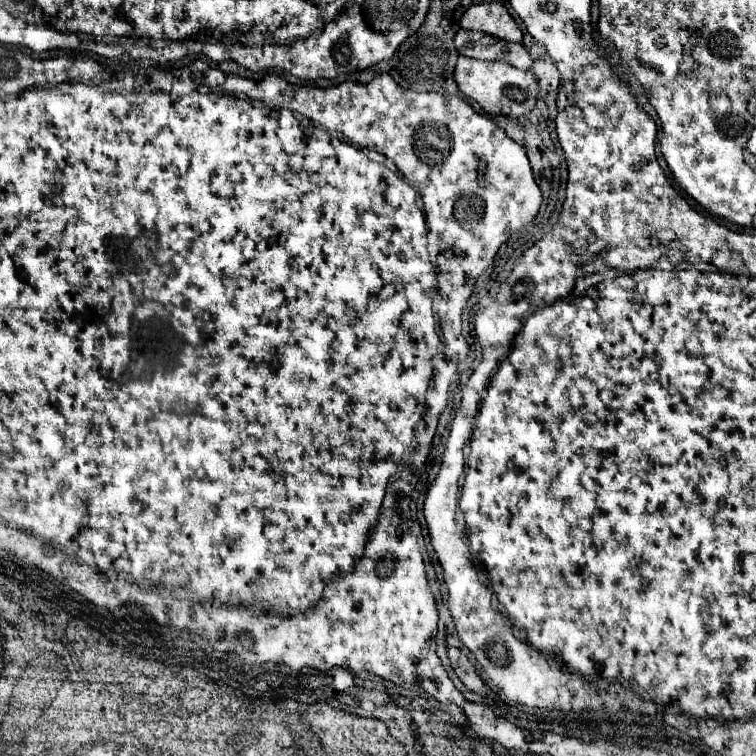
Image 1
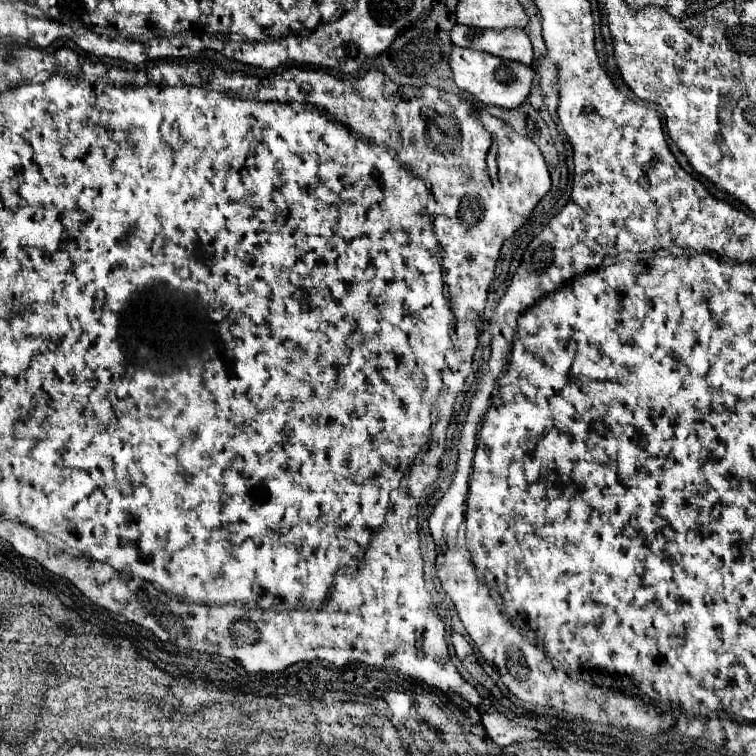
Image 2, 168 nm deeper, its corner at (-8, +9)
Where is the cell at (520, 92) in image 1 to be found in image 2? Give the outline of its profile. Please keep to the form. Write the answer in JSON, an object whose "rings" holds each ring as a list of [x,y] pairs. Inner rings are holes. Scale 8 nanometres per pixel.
{"rings":[[[454,48],[452,58],[450,58],[450,66],[452,66],[452,76],[454,76],[456,86],[460,90],[470,92],[472,96],[476,96],[484,104],[512,110],[512,108],[518,108],[530,96],[534,70],[526,64],[496,58],[492,54],[470,50],[470,48]]]}

